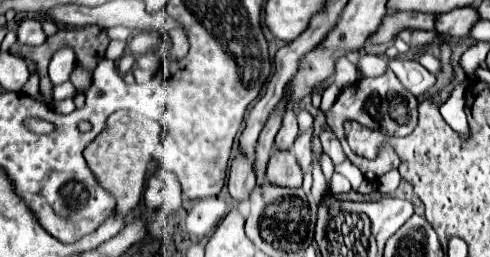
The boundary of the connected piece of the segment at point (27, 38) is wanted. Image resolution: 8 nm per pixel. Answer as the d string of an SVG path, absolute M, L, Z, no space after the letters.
M24 18L17 30L17 41L20 45L40 45L44 43L46 33L42 31L42 23L35 18Z

